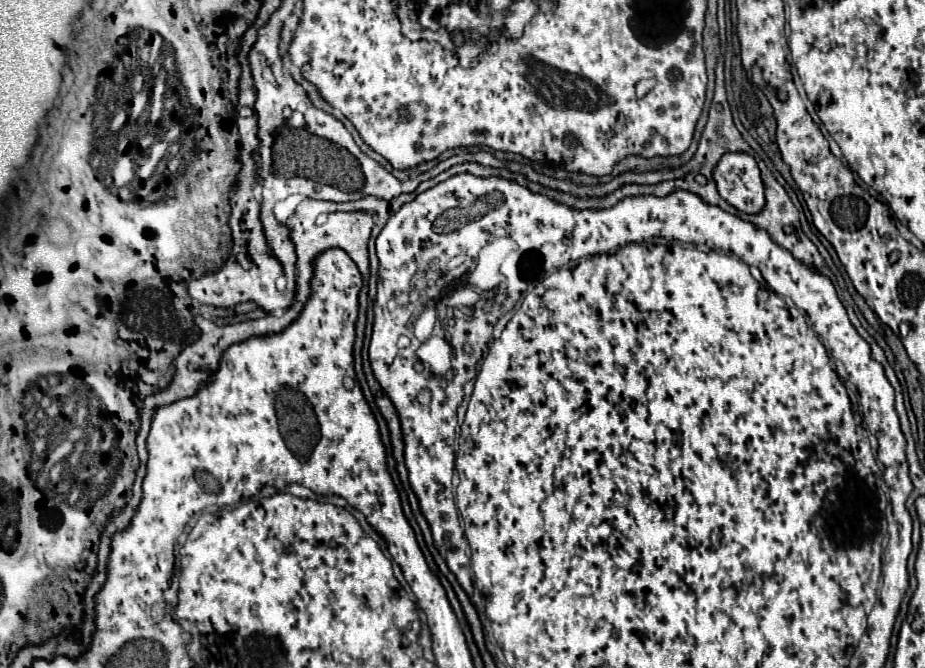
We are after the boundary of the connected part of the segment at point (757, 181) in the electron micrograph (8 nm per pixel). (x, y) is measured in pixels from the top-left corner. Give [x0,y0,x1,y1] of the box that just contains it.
[713,152,765,214]

